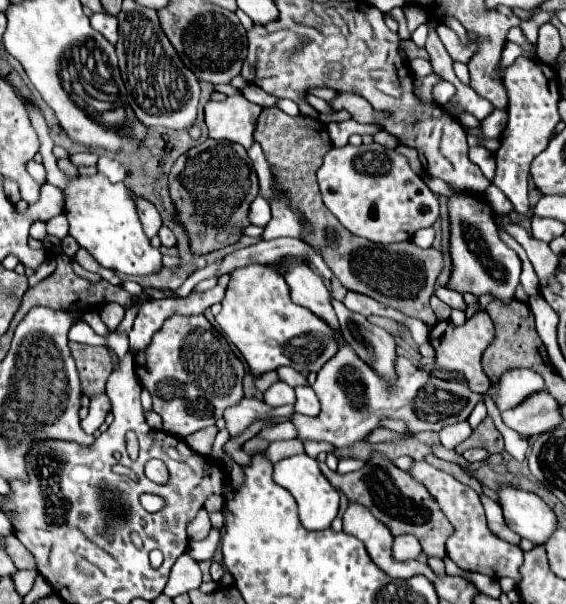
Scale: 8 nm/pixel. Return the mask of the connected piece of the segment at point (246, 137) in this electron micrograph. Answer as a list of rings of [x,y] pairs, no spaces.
[[[242,95],[224,101],[208,101],[204,113],[210,137],[234,141],[244,149],[250,149],[250,145],[254,145],[254,129],[260,111],[260,105],[250,103]]]

